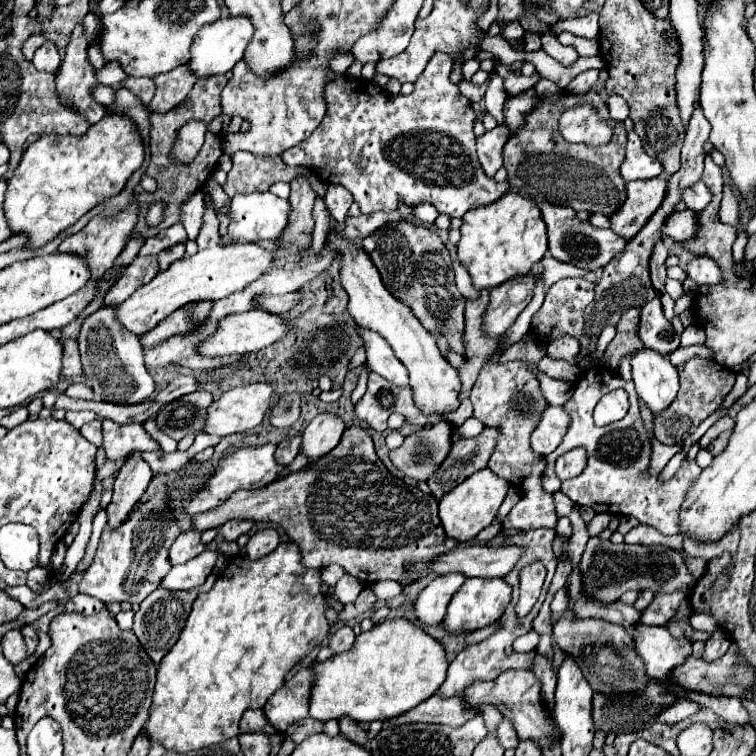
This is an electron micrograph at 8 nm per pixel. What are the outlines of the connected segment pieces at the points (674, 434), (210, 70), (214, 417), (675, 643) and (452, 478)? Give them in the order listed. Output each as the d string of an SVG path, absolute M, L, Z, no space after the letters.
M690 358L688 362L678 366L678 372L680 372L680 392L676 400L664 412L654 416L656 438L670 446L686 440L700 426L702 420L706 420L716 408L720 408L720 404L724 402L726 394L732 390L736 380L736 372L720 368L720 364L716 364L710 358Z
M228 16L212 24L204 24L204 28L200 28L200 32L194 36L194 42L192 42L192 58L190 58L192 72L198 78L226 74L244 56L248 42L252 40L252 32L254 32L252 20L248 20L246 16Z
M264 382L240 386L222 394L220 400L216 400L208 408L204 432L226 436L256 428L264 420L266 410L270 408L272 394L274 394L272 384Z
M634 624L632 638L638 656L644 660L646 674L662 684L668 682L672 668L682 664L692 652L688 636L674 638L664 626Z
M484 428L484 432L476 438L460 438L452 444L450 454L442 462L442 466L430 476L428 486L432 488L434 498L442 498L456 484L466 480L472 472L486 468L494 448L496 448L496 428Z

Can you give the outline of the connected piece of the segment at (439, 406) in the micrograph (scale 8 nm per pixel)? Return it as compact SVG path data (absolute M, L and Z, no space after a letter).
M330 232L328 244L336 248L342 254L342 286L350 296L348 312L362 328L372 328L372 332L378 332L394 350L398 360L408 368L410 372L410 388L414 392L414 402L422 412L450 412L458 406L458 392L460 392L460 374L456 368L450 366L450 362L440 354L440 350L434 346L434 336L428 332L412 314L412 310L396 300L382 284L382 278L372 264L370 256L350 244L348 240L336 236Z

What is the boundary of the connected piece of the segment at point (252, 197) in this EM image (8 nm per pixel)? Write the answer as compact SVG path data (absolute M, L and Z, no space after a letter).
M272 192L234 196L230 206L228 236L232 242L278 240L288 224L290 204Z

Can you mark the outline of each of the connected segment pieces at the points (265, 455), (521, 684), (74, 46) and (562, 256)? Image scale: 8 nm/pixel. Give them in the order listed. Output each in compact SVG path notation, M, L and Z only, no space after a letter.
M264 444L264 446L256 446L256 448L252 448L252 446L240 448L240 450L224 456L220 460L214 476L204 486L204 490L194 494L192 498L190 496L186 498L186 506L184 506L186 512L200 514L200 512L212 510L212 508L224 504L224 500L228 500L228 496L232 496L232 492L236 492L236 490L254 490L254 488L262 488L262 486L274 482L280 476L280 472L284 470L284 468L280 468L280 464L276 464L274 452L276 452L274 444Z
M508 670L502 672L492 682L476 682L466 688L464 700L470 708L480 708L482 704L494 704L502 712L502 716L514 720L514 728L520 738L534 740L540 748L550 746L556 738L560 738L558 726L548 718L546 708L540 700L540 682L530 670Z
M80 20L76 24L76 28L70 34L70 42L64 50L64 58L62 64L56 72L56 96L60 98L60 102L64 102L66 106L70 106L72 110L80 112L90 124L102 120L102 116L106 114L106 106L98 104L92 96L92 90L98 86L96 80L96 70L88 60L88 40L86 40L86 32L84 32L84 20Z
M538 202L538 206L542 210L542 218L544 218L546 228L548 228L550 254L560 262L570 262L570 264L584 268L584 270L600 270L614 256L618 256L624 250L624 246L628 244L626 238L616 236L616 232L612 232L612 230L600 230L600 228L592 226L588 220L586 222L578 220L576 212L572 208L554 206L548 202Z

